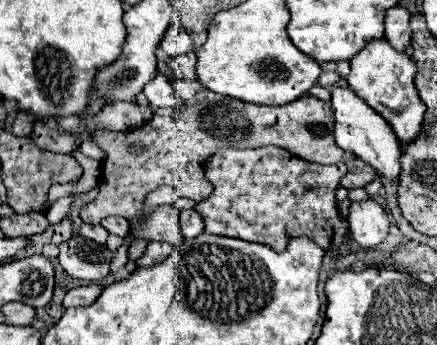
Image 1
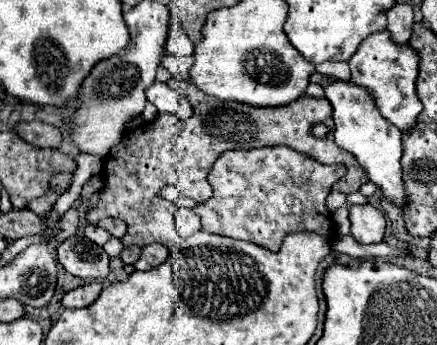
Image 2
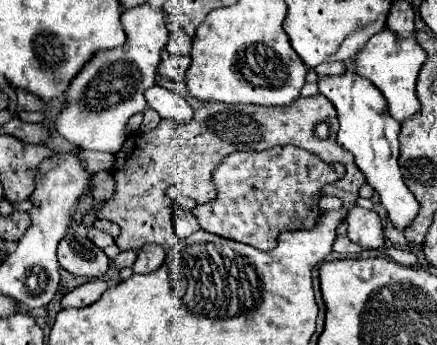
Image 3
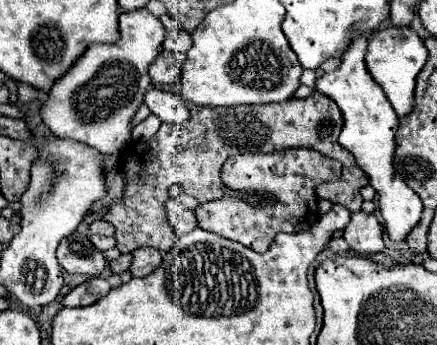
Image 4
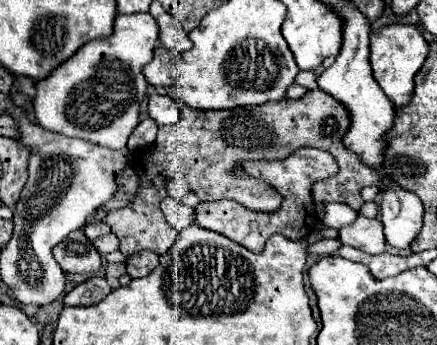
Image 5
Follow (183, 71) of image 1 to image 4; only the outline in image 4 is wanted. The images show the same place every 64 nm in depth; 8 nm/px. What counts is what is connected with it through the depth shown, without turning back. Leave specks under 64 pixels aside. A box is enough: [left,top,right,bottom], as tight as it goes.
[148,50,184,84]

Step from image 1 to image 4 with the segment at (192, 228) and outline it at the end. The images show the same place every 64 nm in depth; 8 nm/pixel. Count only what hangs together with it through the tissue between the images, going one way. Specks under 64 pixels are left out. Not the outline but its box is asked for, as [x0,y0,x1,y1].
[166,198,198,236]

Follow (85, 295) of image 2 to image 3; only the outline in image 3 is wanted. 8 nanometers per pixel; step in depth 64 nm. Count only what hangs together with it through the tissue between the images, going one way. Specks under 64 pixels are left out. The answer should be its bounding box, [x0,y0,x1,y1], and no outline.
[62,280,108,308]

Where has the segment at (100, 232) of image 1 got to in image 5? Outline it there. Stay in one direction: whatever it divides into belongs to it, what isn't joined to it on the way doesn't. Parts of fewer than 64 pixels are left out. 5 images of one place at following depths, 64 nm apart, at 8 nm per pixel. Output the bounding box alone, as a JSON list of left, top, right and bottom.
[94,234,118,254]

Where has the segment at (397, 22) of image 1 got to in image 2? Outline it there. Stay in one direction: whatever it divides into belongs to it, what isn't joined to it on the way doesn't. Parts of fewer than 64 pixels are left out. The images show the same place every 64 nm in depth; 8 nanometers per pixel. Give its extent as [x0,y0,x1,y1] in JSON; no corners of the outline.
[388,4,414,42]

